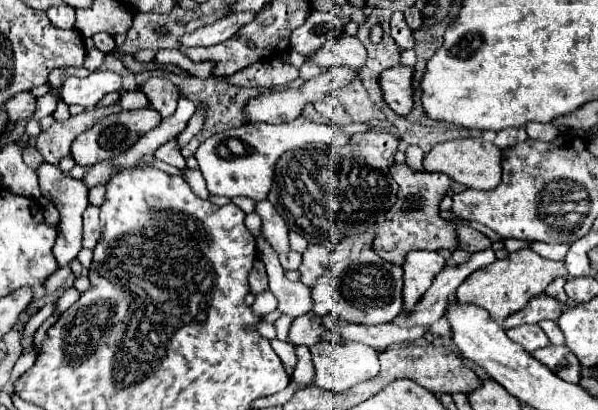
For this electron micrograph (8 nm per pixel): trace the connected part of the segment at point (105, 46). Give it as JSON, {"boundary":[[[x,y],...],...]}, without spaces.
{"boundary":[[[103,32],[97,33],[93,37],[93,40],[95,43],[95,47],[105,54],[116,48],[114,37],[109,36],[108,34],[105,34]]]}

